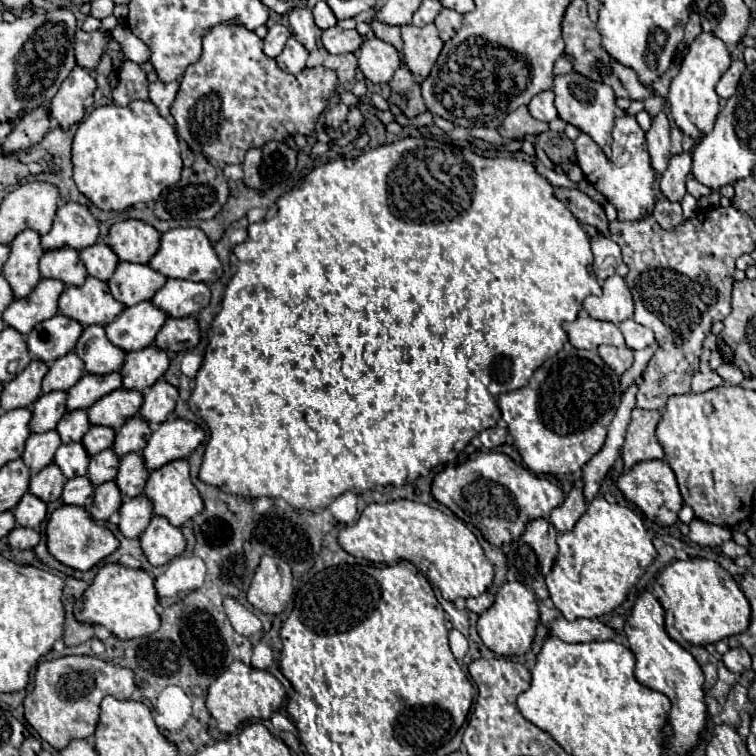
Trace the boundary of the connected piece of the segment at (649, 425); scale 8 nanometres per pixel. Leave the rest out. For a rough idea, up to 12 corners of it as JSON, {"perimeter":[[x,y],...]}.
{"perimeter":[[632,410],[622,446],[626,470],[664,458],[654,434],[662,414]]}

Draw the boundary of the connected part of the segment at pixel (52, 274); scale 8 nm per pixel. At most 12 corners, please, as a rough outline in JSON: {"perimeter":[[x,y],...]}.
{"perimeter":[[74,248],[50,250],[40,258],[42,278],[66,286],[84,284],[86,268]]}

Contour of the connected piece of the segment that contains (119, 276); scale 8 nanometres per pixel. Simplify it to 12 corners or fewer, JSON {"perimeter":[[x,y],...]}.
{"perimeter":[[120,262],[108,280],[110,294],[134,306],[166,284],[146,264]]}

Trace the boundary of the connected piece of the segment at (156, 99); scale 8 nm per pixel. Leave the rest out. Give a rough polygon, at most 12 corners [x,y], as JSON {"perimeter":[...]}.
{"perimeter":[[178,80],[148,86],[148,100],[170,120]]}

